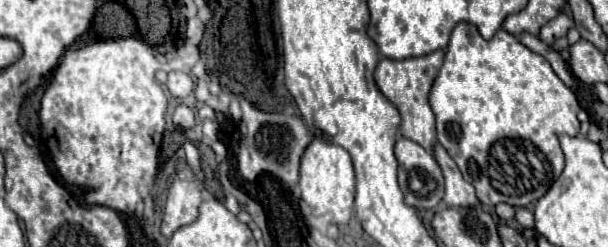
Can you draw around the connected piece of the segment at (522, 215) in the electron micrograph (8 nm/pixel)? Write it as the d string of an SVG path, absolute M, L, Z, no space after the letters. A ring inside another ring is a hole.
M517 208L517 212L515 212L515 220L517 220L517 224L523 226L523 228L533 228L533 226L535 226L535 222L533 222L533 214L531 214L527 208Z

